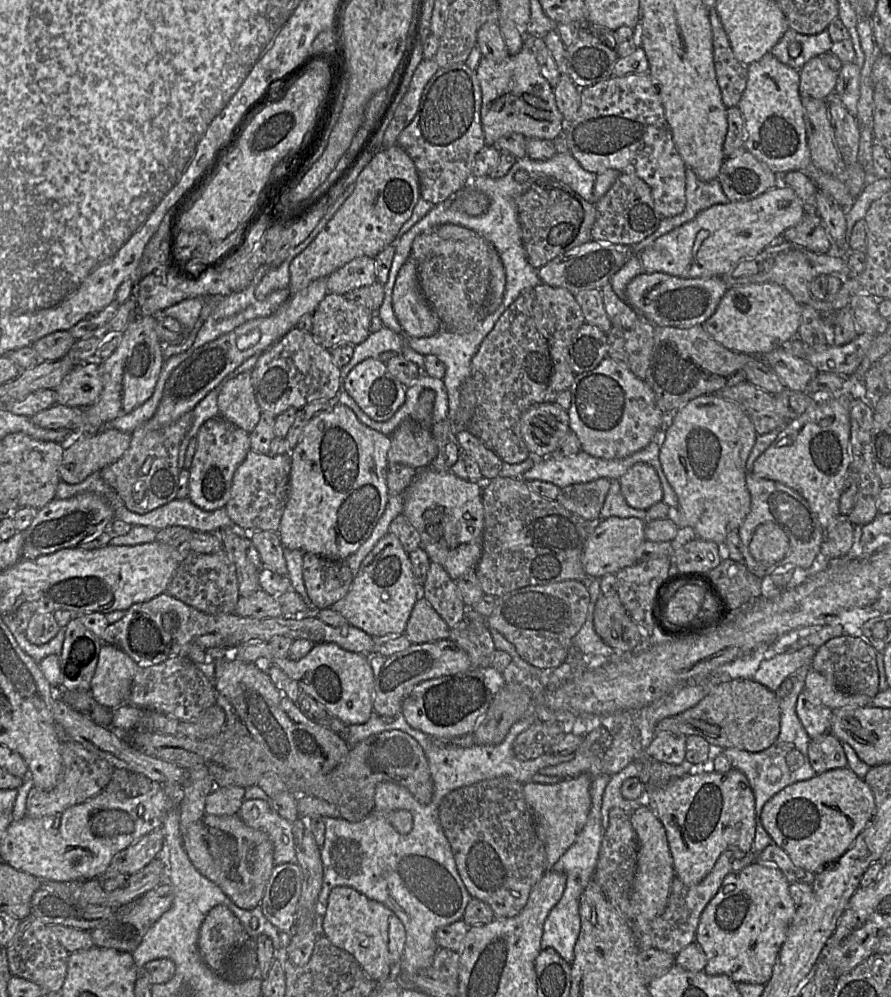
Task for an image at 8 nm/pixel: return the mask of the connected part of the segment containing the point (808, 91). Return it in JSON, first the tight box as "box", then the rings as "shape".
{"box":[800,56,838,100],"shape":[[[820,56],[811,58],[800,69],[801,98],[828,100],[834,94],[838,72],[832,70]]]}

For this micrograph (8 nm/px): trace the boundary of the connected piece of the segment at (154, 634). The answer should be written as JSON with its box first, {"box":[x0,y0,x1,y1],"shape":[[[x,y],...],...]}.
{"box":[100,593,373,667],"shape":[[[167,593],[133,604],[122,619],[109,624],[100,638],[126,653],[138,667],[160,664],[167,659],[185,656],[187,647],[197,644],[202,648],[236,648],[251,640],[269,642],[276,636],[293,640],[307,639],[315,644],[335,643],[344,650],[368,657],[373,653],[373,638],[350,624],[333,627],[315,615],[295,615],[294,618],[251,618],[233,614],[211,615],[201,612]]]}

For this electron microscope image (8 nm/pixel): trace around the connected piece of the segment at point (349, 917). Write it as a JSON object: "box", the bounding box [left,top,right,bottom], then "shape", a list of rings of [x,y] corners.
{"box":[323,886,406,981],"shape":[[[348,886],[332,889],[323,919],[324,934],[336,947],[350,953],[373,981],[378,981],[391,964],[400,963],[406,930],[397,915],[385,905],[371,900]]]}

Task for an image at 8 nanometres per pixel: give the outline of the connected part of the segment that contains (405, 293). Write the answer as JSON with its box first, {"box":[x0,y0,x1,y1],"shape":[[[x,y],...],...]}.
{"box":[392,257,442,337],"shape":[[[412,257],[399,269],[392,305],[406,337],[429,337],[442,329],[440,319],[420,289],[417,266]]]}

